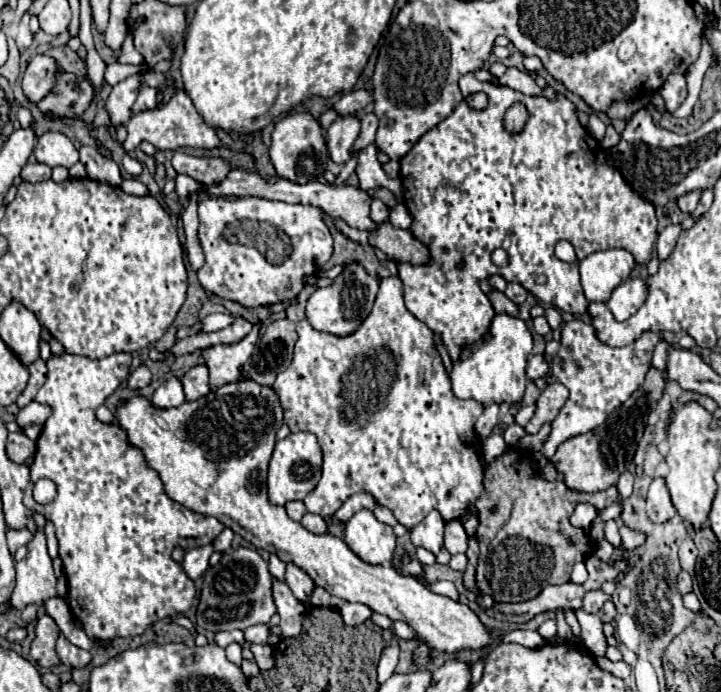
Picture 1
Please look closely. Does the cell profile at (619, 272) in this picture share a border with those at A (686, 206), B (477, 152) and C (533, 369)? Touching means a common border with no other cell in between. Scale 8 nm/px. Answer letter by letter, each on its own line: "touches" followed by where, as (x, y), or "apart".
A: apart
B: touches (596, 251)
C: apart

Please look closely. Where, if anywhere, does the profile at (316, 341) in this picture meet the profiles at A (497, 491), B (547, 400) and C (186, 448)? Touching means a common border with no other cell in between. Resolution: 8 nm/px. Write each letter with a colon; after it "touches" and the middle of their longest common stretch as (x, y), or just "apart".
A: touches (482, 483)
B: apart
C: touches (279, 403)

